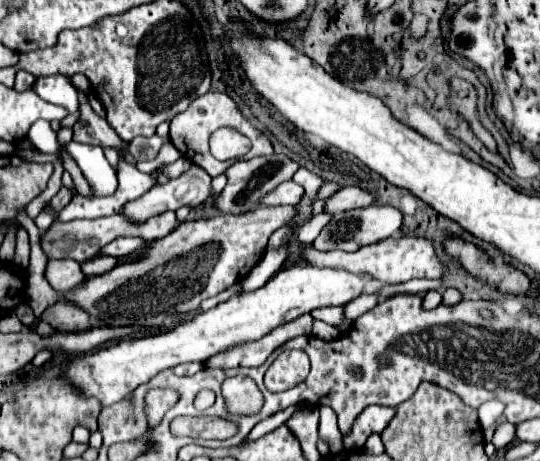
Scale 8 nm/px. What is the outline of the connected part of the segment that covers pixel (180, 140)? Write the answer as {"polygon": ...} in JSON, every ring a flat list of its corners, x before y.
{"polygon":[[208,92,206,96,200,96,198,100,194,100,188,110,176,114,172,118,172,124,170,124,170,138,172,138,172,144,182,152,182,156,186,156,192,164,198,164,200,168,204,168,210,176,218,176,222,174,224,170,228,170,230,162,224,160,224,162,218,162,212,154,210,154,210,148,208,148,208,140,210,140,210,134,214,130,218,130,220,126,234,126,238,132,242,132,244,136,250,138,252,142,252,148,250,152,244,156,244,158,254,158,254,156,264,156,264,154,272,154,272,144,268,140,268,136,264,132,260,132,258,128,252,126,252,122,242,114,242,110,238,108,238,104,228,96,228,94,222,94,222,92]]}

